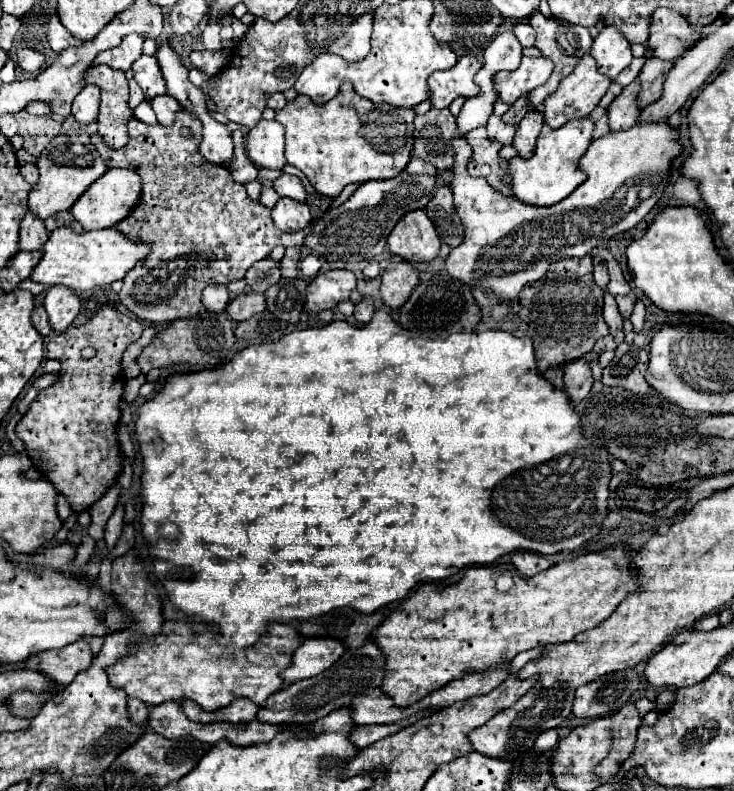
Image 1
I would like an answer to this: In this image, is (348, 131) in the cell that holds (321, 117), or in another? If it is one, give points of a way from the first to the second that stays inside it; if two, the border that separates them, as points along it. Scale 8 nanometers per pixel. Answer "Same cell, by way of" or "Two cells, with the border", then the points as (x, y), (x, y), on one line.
Same cell, by way of (333, 127)

